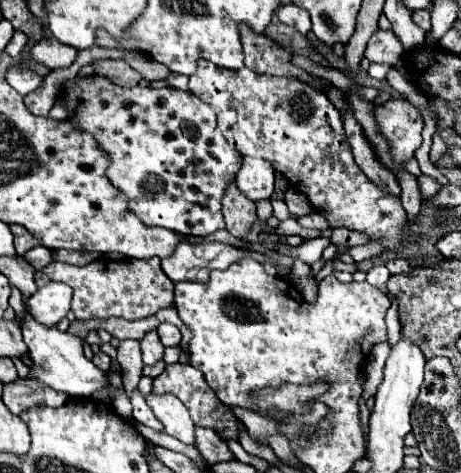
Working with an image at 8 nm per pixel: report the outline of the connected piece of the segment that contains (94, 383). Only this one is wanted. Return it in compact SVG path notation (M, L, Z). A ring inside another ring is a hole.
M26 311L26 319L22 325L22 335L24 343L28 347L28 355L32 359L30 375L28 379L36 379L54 391L62 391L68 397L90 397L98 389L106 389L108 393L112 391L106 373L100 371L90 359L84 355L82 339L70 333L60 333L56 327L44 327L38 321L32 319L32 315Z

